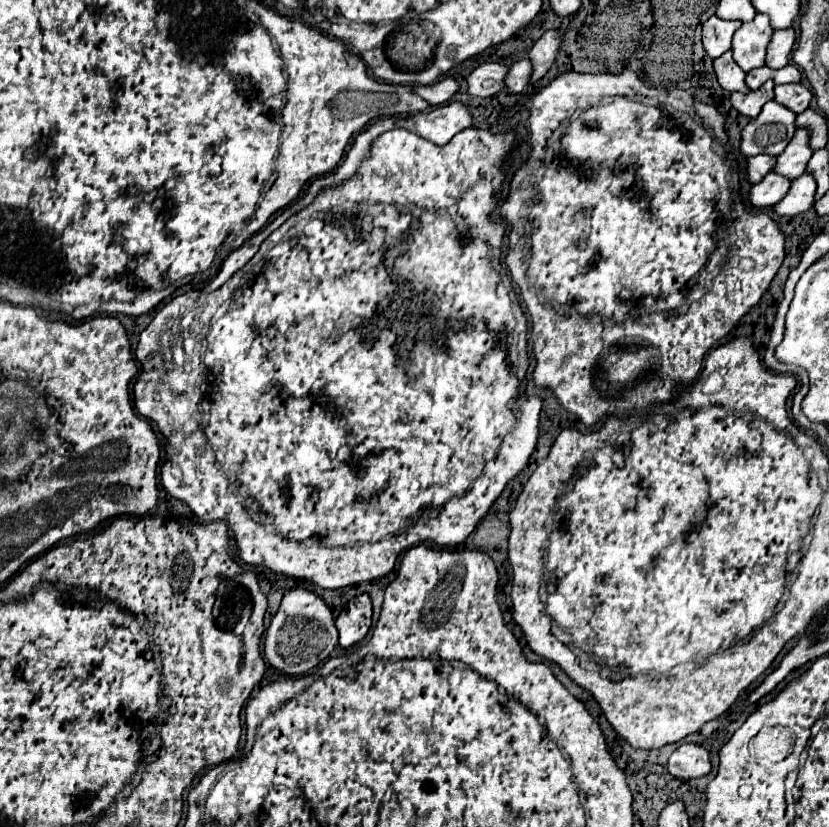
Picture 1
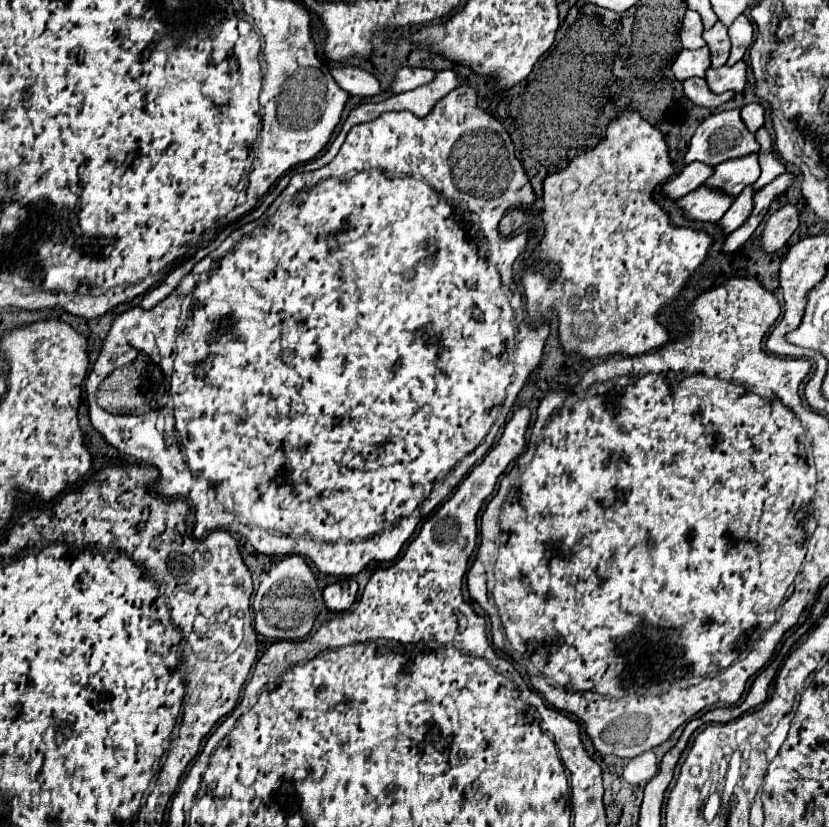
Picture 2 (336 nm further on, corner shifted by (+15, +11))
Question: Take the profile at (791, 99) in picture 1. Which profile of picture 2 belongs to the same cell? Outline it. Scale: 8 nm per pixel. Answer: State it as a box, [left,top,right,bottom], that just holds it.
[741,103,765,133]

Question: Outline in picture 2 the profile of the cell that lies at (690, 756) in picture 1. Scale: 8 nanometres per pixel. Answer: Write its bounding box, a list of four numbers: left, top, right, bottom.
[623,751,657,785]

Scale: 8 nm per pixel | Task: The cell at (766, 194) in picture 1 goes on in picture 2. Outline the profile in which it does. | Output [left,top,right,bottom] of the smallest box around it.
[675,187,733,223]

